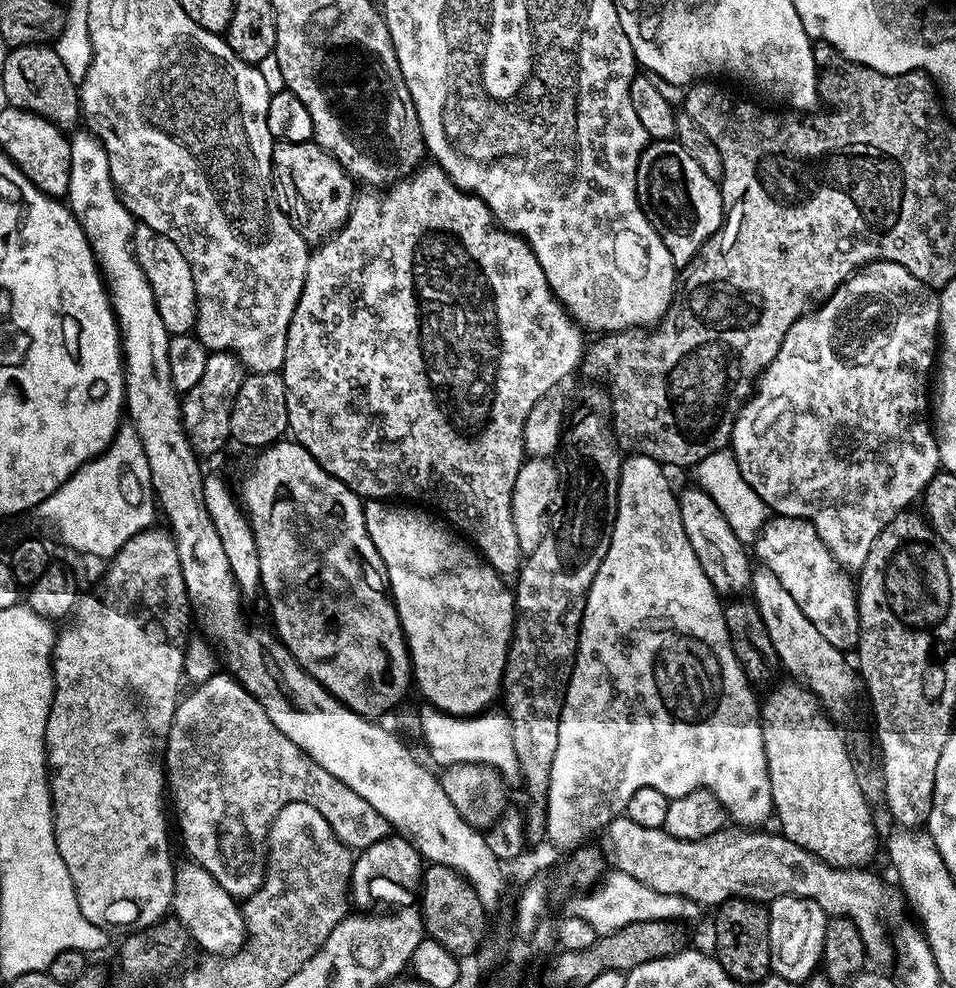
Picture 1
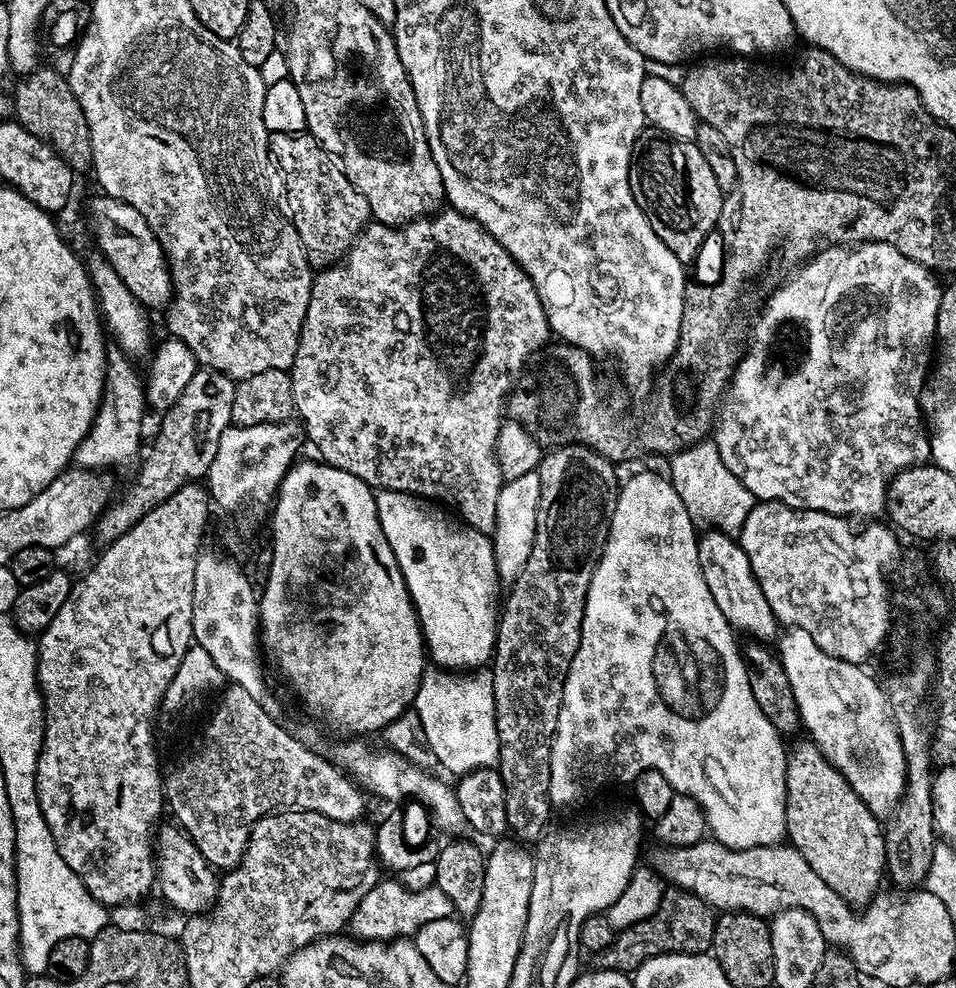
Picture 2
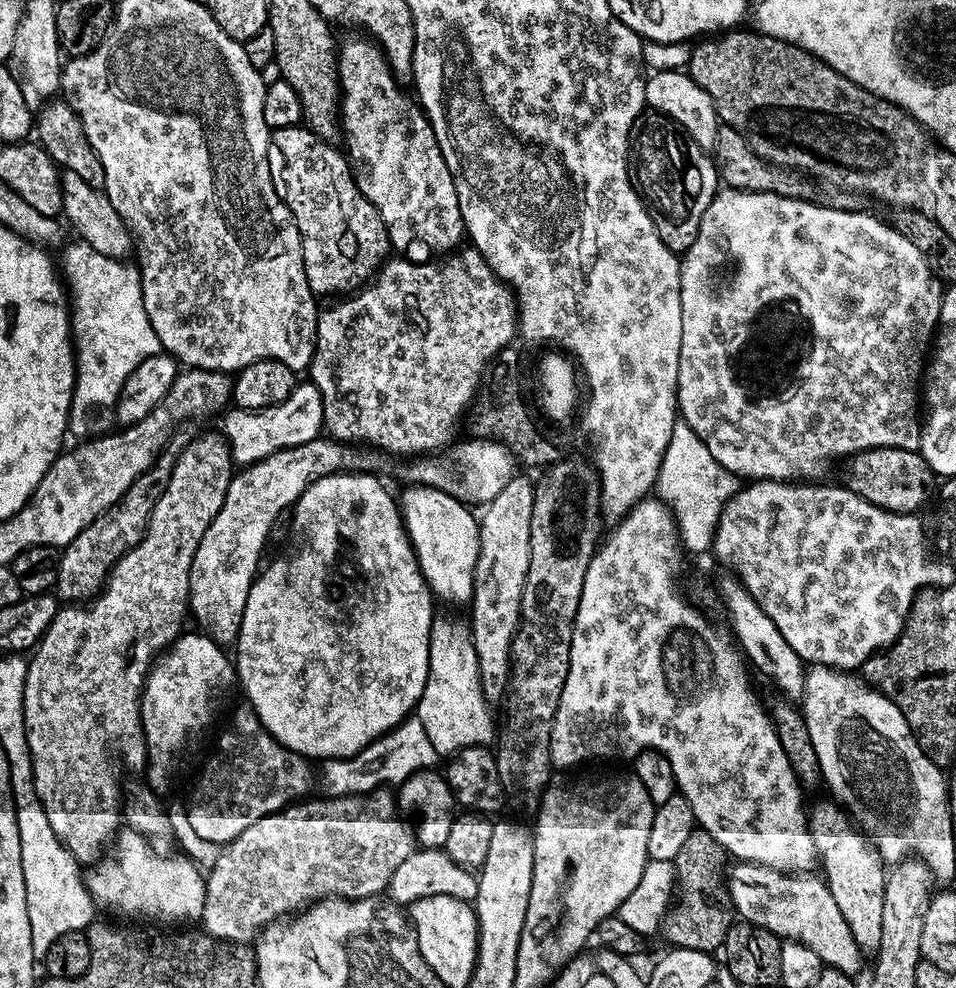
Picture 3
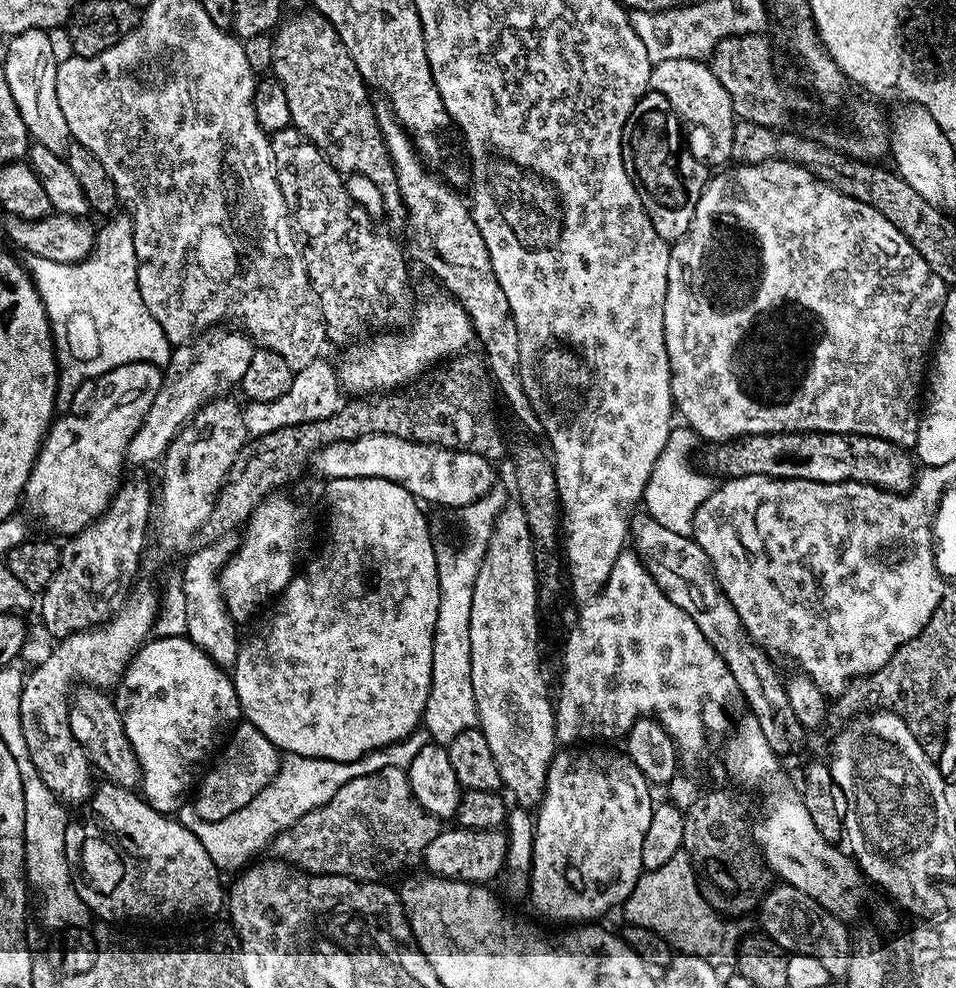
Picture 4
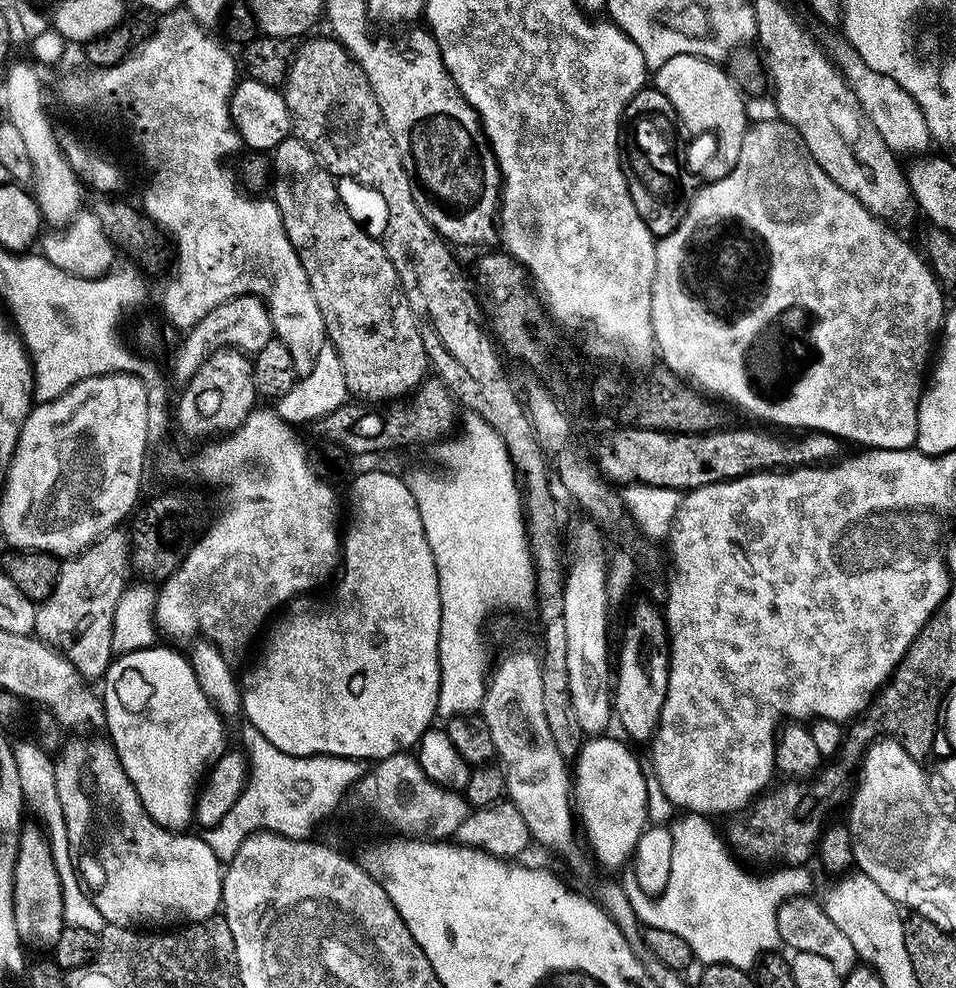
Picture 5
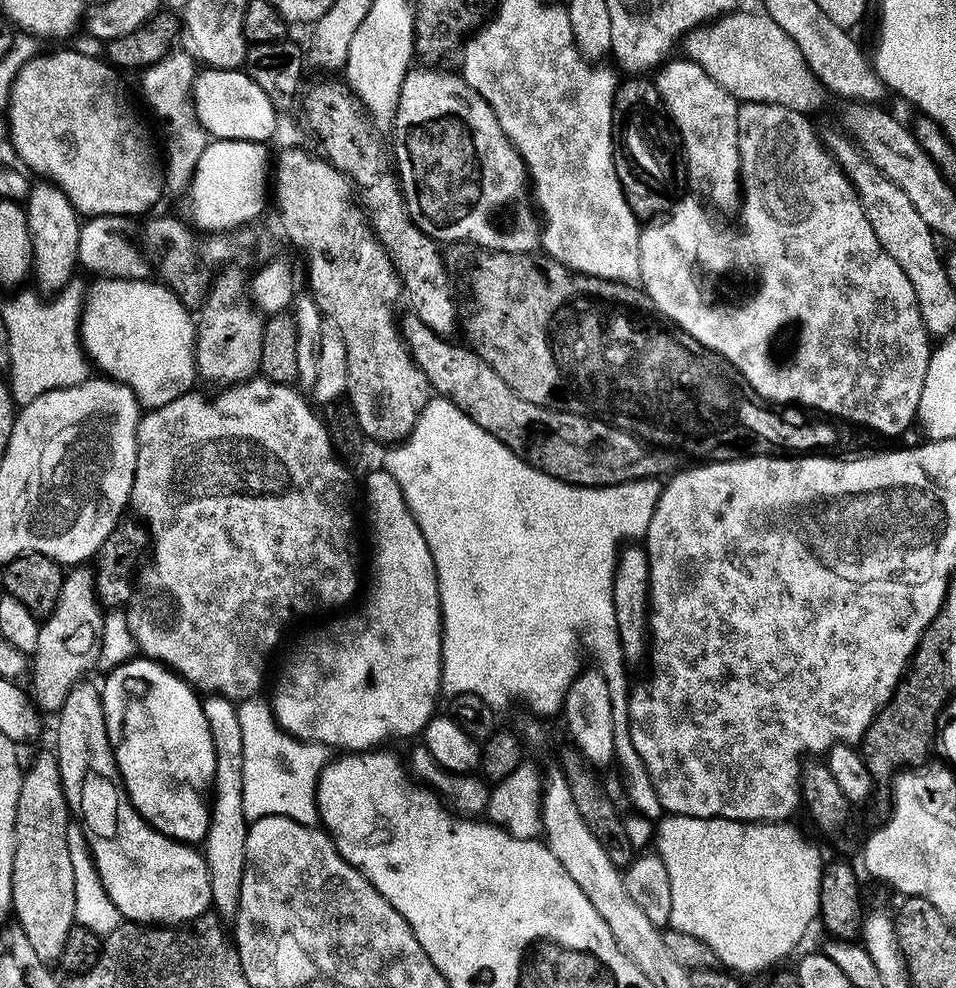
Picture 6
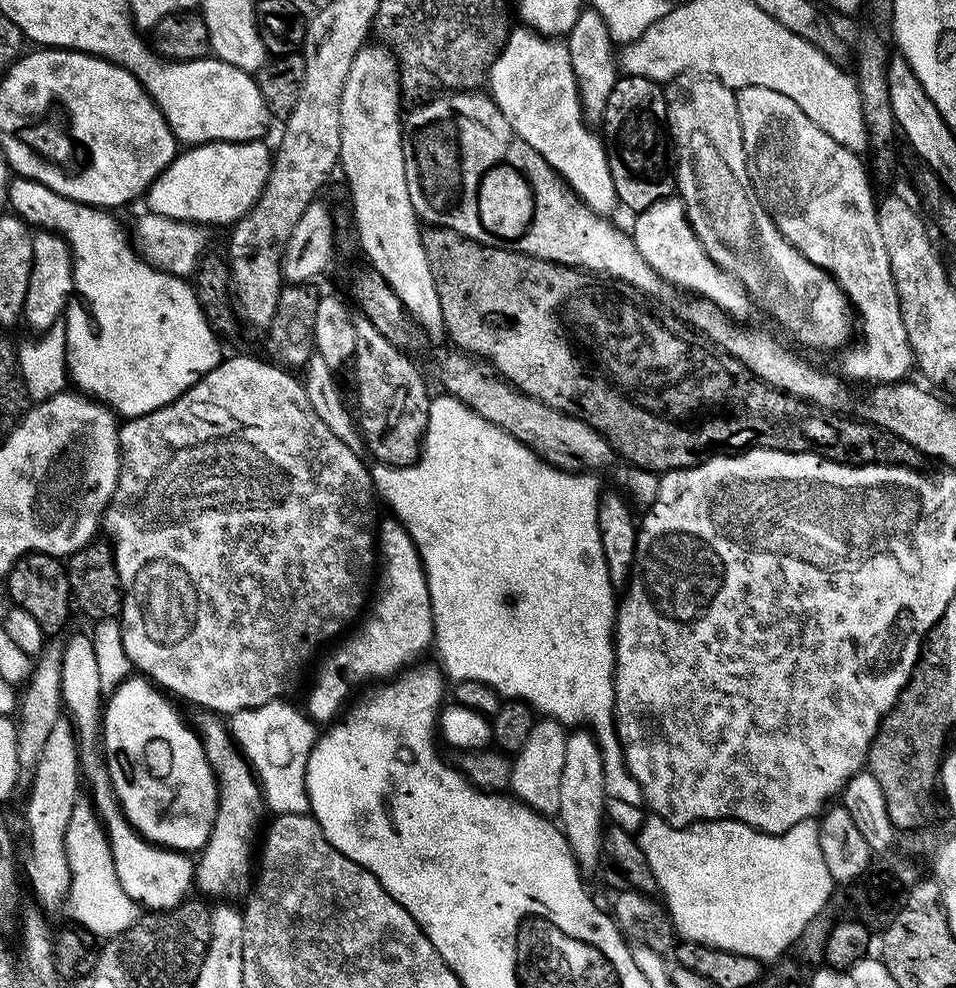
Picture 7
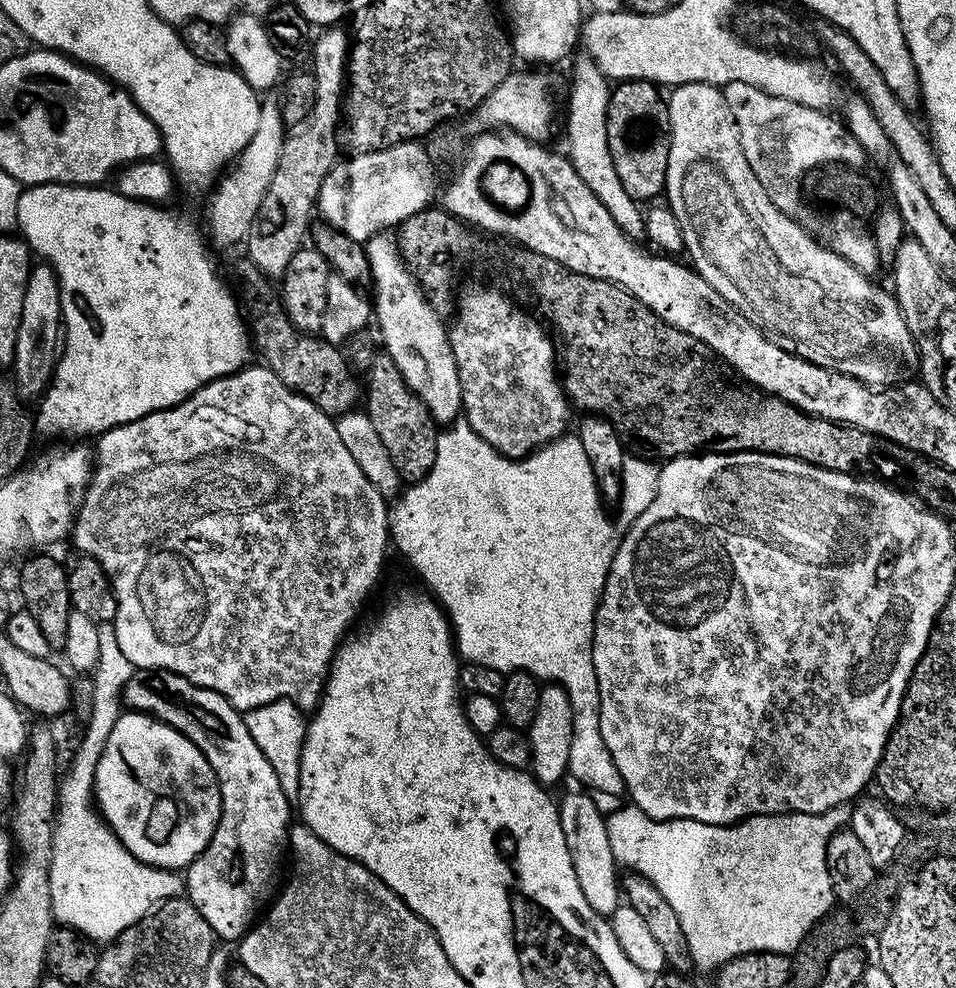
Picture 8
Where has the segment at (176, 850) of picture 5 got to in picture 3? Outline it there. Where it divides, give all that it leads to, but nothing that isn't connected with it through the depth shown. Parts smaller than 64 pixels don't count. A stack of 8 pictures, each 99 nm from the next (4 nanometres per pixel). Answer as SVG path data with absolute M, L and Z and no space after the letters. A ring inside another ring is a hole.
M124 830L115 837L116 873L112 880L116 888L109 892L96 892L97 905L105 904L120 916L133 916L133 921L153 920L156 926L188 926L191 920L199 921L206 902L206 876L195 860L187 855L160 856L149 846L142 834Z

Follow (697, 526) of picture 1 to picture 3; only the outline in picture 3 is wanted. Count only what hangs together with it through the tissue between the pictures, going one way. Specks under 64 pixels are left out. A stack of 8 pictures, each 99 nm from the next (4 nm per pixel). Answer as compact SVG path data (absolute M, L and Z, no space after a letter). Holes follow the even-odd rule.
M724 574L716 584L717 593L722 604L730 616L735 639L742 649L747 661L751 662L766 676L768 676L781 690L779 692L785 699L798 704L803 701L805 692L806 666L800 655L791 649L786 638L778 631L778 626L767 617L766 612L754 601L753 596L734 574Z

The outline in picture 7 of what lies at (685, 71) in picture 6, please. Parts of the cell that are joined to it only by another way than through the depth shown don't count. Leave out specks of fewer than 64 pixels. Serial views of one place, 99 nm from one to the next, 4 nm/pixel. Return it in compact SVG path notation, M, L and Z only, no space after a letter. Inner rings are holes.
M689 74L686 76L675 76L674 79L667 81L664 88L664 97L668 103L668 131L674 145L674 160L676 165L676 192L681 200L684 201L684 213L688 215L688 221L692 227L693 234L698 238L698 242L704 247L704 253L716 263L723 272L735 278L741 286L748 292L749 297L754 301L755 307L765 308L794 339L800 344L805 344L808 348L840 348L843 349L844 343L848 340L852 328L848 325L848 312L850 316L850 305L848 297L840 289L840 285L832 279L829 273L824 272L814 262L807 260L787 238L780 233L778 226L770 218L770 214L762 206L758 194L752 185L752 179L748 173L748 159L744 149L744 139L742 138L742 126L738 118L738 106L736 105L736 92L727 88L721 80L715 76L697 76Z

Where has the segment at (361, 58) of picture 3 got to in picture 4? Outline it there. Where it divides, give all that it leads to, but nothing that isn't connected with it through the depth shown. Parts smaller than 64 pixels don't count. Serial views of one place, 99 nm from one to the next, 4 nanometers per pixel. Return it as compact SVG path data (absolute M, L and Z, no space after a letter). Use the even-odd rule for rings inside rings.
M377 103L375 109L380 133L384 135L384 145L396 167L400 197L404 199L406 224L409 229L412 227L412 240L416 243L421 262L444 283L443 291L454 297L466 310L472 322L473 335L487 353L484 353L484 358L489 375L495 385L497 382L513 414L534 432L539 431L540 423L530 408L520 379L517 324L511 318L512 311L506 294L502 294L502 286L498 286L498 278L490 262L490 250L486 250L486 242L482 242L482 234L474 222L469 205L465 201L463 204L439 175L429 171L420 159L412 137L396 121L396 115L387 103Z

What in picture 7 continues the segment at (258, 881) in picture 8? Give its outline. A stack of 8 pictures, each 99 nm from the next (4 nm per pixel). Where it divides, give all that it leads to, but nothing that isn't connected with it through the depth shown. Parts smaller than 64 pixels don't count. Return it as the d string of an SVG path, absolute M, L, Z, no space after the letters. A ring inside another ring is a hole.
M204 710L199 715L194 721L194 727L200 741L204 743L204 753L216 775L218 803L212 833L199 853L200 861L197 859L194 864L194 884L197 889L201 888L205 892L205 897L244 898L250 891L250 877L254 872L252 843L255 840L257 843L258 833L261 831L260 819L266 813L264 794L260 791L248 760L233 739L229 725L225 721L223 724L220 721L223 719L217 713Z

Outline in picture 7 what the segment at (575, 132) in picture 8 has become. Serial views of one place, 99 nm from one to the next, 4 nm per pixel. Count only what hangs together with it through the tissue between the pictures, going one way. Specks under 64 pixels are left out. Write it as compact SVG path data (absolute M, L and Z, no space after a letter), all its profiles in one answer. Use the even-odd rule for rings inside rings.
M591 6L583 8L578 14L578 22L574 22L574 26L566 34L566 43L570 54L570 66L574 66L574 78L578 82L584 119L589 122L603 121L610 90L614 90L618 79L618 56L602 14L598 14L598 10Z

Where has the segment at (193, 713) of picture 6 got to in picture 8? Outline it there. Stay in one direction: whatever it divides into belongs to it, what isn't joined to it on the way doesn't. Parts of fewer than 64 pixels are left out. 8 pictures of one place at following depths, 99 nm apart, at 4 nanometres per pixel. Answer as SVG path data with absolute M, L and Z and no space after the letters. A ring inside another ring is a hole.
M128 710L114 722L114 730L110 730L110 739L106 742L106 750L102 750L102 758L98 758L94 803L100 815L108 823L108 827L112 829L112 833L120 839L122 846L126 846L126 850L130 850L130 854L134 858L138 858L143 864L151 864L153 868L184 870L195 860L198 854L202 854L202 850L208 845L214 830L218 826L220 783L216 781L216 775L210 766L210 762L206 762L206 758L200 753L198 746L194 746L194 742L190 742L181 732L174 730L169 724L162 723L151 714Z

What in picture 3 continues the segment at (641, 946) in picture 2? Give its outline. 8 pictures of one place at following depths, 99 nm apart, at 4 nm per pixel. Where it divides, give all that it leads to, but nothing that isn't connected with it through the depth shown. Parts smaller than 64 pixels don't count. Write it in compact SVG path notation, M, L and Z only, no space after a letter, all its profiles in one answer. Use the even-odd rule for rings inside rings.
M694 830L682 850L678 850L675 858L676 887L674 889L675 903L669 907L667 914L660 925L659 935L664 936L668 946L698 950L709 954L723 949L724 939L729 928L734 923L734 909L732 900L728 896L727 887L708 888L708 871L711 868L720 868L726 861L723 848L710 838L710 834L703 830Z

